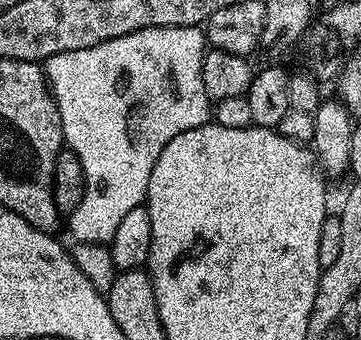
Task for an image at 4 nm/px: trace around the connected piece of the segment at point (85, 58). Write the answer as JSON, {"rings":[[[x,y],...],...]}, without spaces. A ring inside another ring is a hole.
{"rings":[[[202,27],[142,28],[133,34],[125,34],[121,38],[106,40],[97,46],[89,46],[85,50],[69,50],[61,54],[53,54],[45,61],[47,86],[51,90],[51,96],[55,100],[57,110],[61,114],[63,143],[79,159],[83,171],[83,197],[79,205],[69,214],[72,237],[75,240],[81,242],[96,240],[99,244],[107,244],[113,230],[120,224],[121,218],[125,218],[125,214],[129,214],[129,210],[140,207],[146,201],[149,174],[153,174],[153,166],[157,162],[157,158],[161,158],[161,150],[165,150],[165,146],[169,146],[169,142],[173,142],[173,138],[177,138],[177,134],[185,134],[185,130],[193,130],[197,126],[208,123],[213,112],[213,104],[205,94],[205,82],[201,82],[204,51],[205,32]]]}

